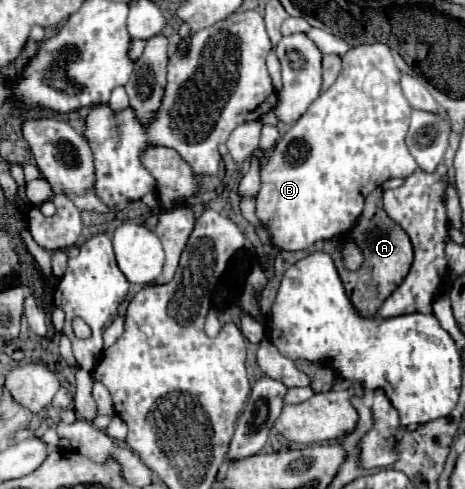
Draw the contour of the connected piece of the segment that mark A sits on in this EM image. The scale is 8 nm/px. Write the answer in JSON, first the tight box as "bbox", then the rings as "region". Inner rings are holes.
{"bbox":[322,190,412,316],"region":[[[374,190],[366,198],[364,212],[358,218],[358,222],[354,224],[354,230],[350,230],[346,236],[324,240],[322,242],[322,250],[332,256],[334,264],[338,268],[338,274],[340,274],[340,278],[344,282],[346,294],[348,294],[348,298],[352,300],[352,304],[356,306],[356,310],[362,316],[374,316],[376,314],[376,310],[380,308],[380,304],[402,284],[402,278],[408,274],[410,264],[412,264],[412,244],[410,244],[410,238],[382,210],[382,190]],[[348,240],[354,240],[356,246],[360,250],[364,250],[364,266],[360,266],[356,272],[348,270],[344,266],[342,248],[344,248],[344,242],[348,242]]]}

